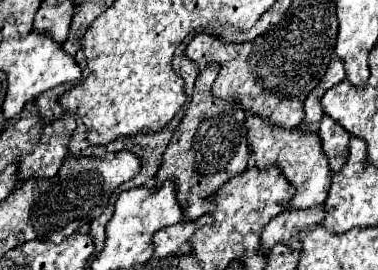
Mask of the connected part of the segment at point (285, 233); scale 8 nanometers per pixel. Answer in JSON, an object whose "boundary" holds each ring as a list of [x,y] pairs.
{"boundary":[[[325,203],[309,207],[309,209],[283,211],[281,215],[273,217],[263,229],[263,233],[261,233],[263,251],[269,251],[277,243],[287,243],[291,249],[299,249],[301,229],[321,223],[323,217],[325,217]]]}

